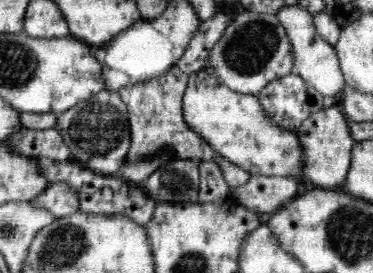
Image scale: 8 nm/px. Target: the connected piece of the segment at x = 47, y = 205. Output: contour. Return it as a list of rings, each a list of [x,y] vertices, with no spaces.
[[[53,182],[30,203],[49,211],[55,219],[63,219],[79,211],[77,193],[66,182]]]

